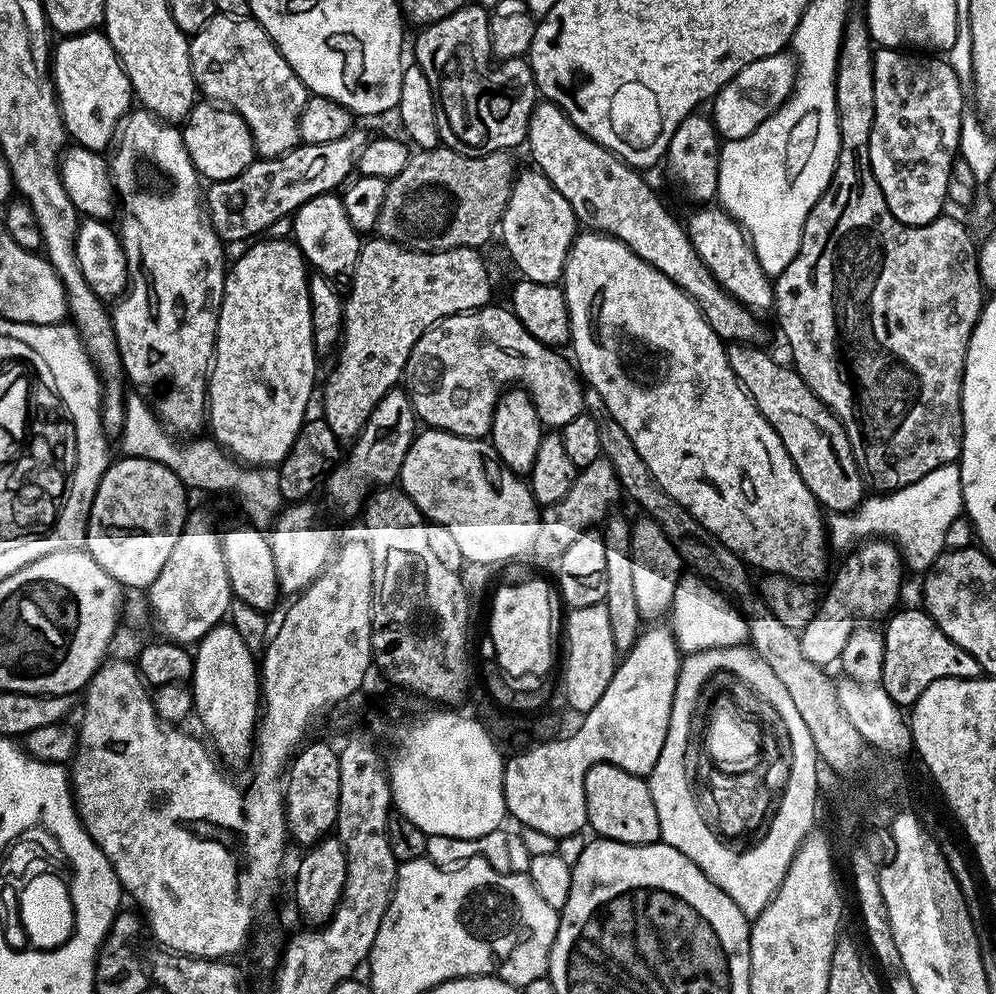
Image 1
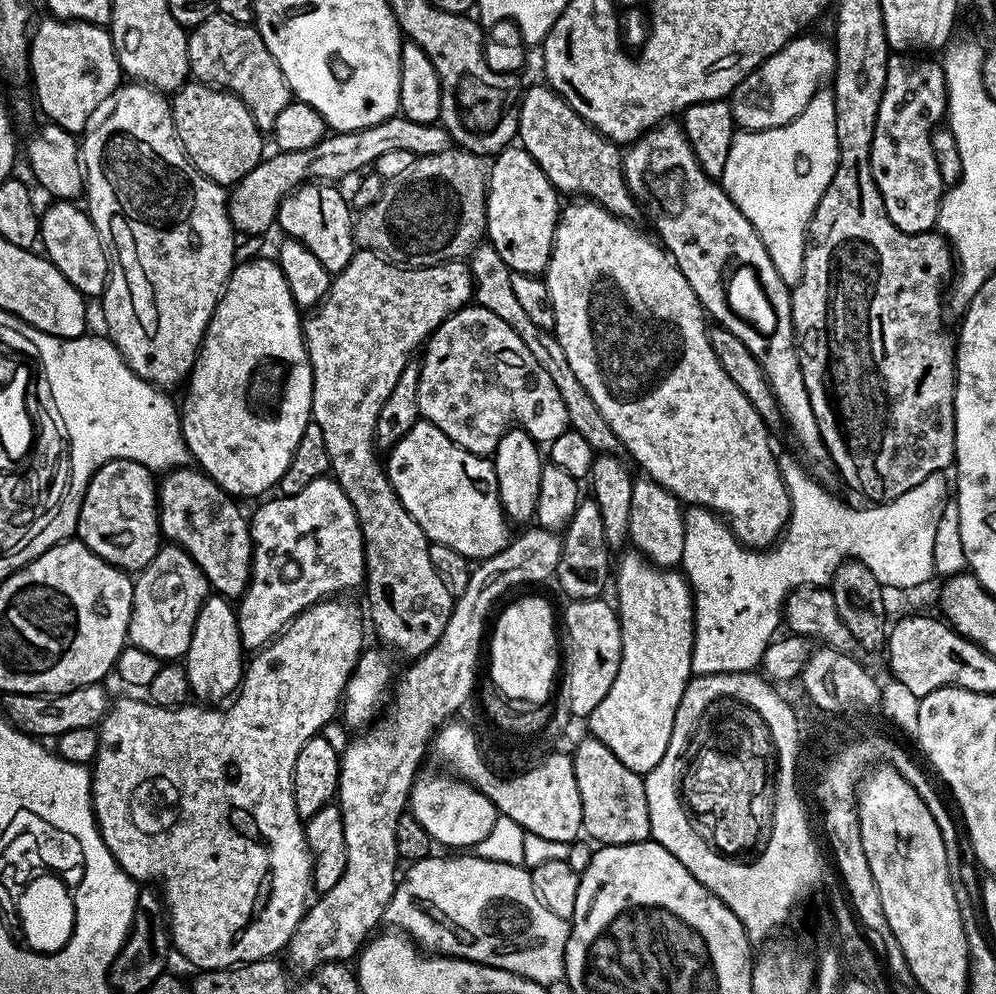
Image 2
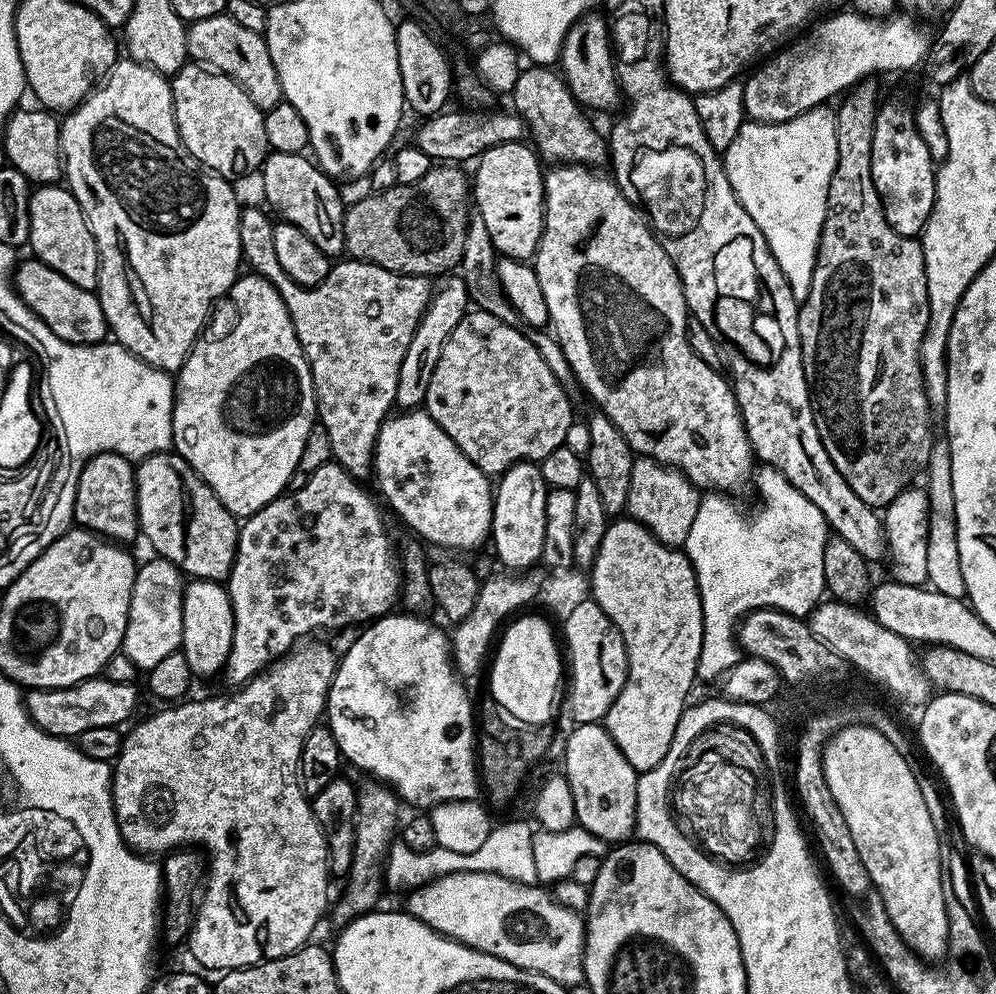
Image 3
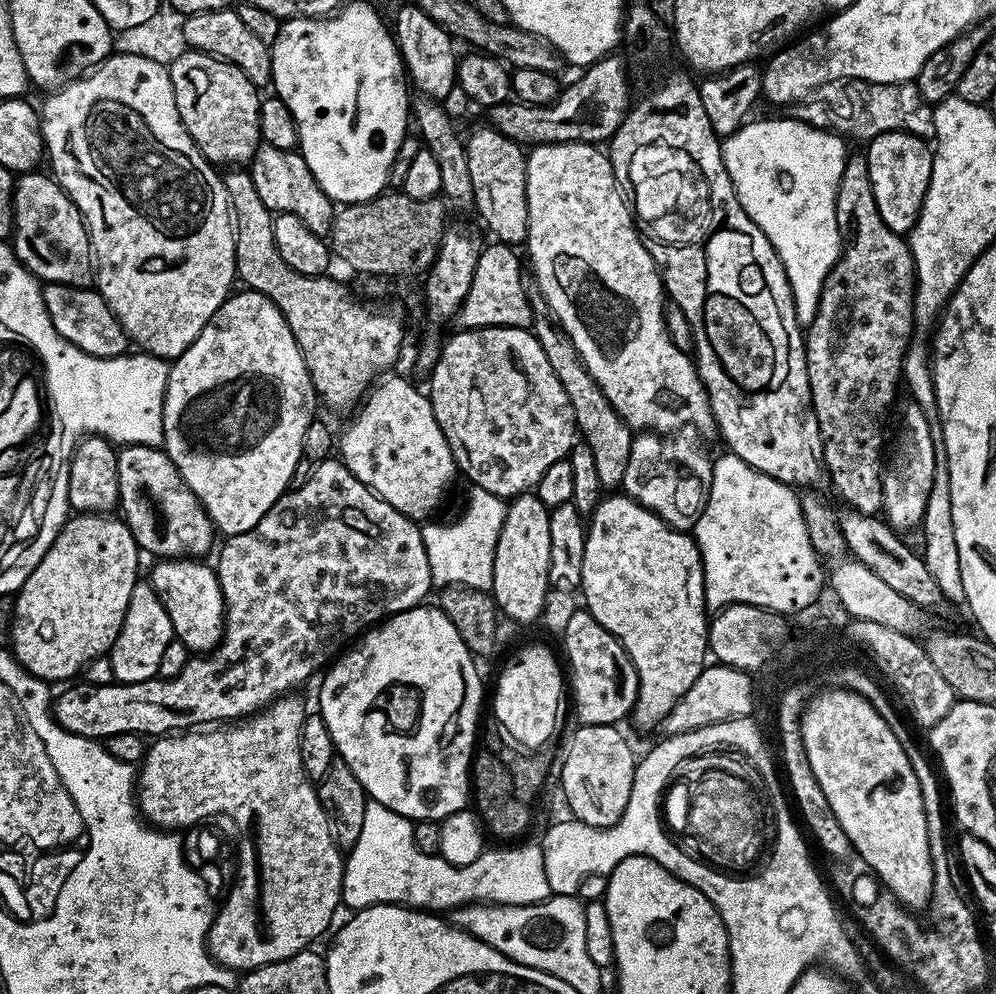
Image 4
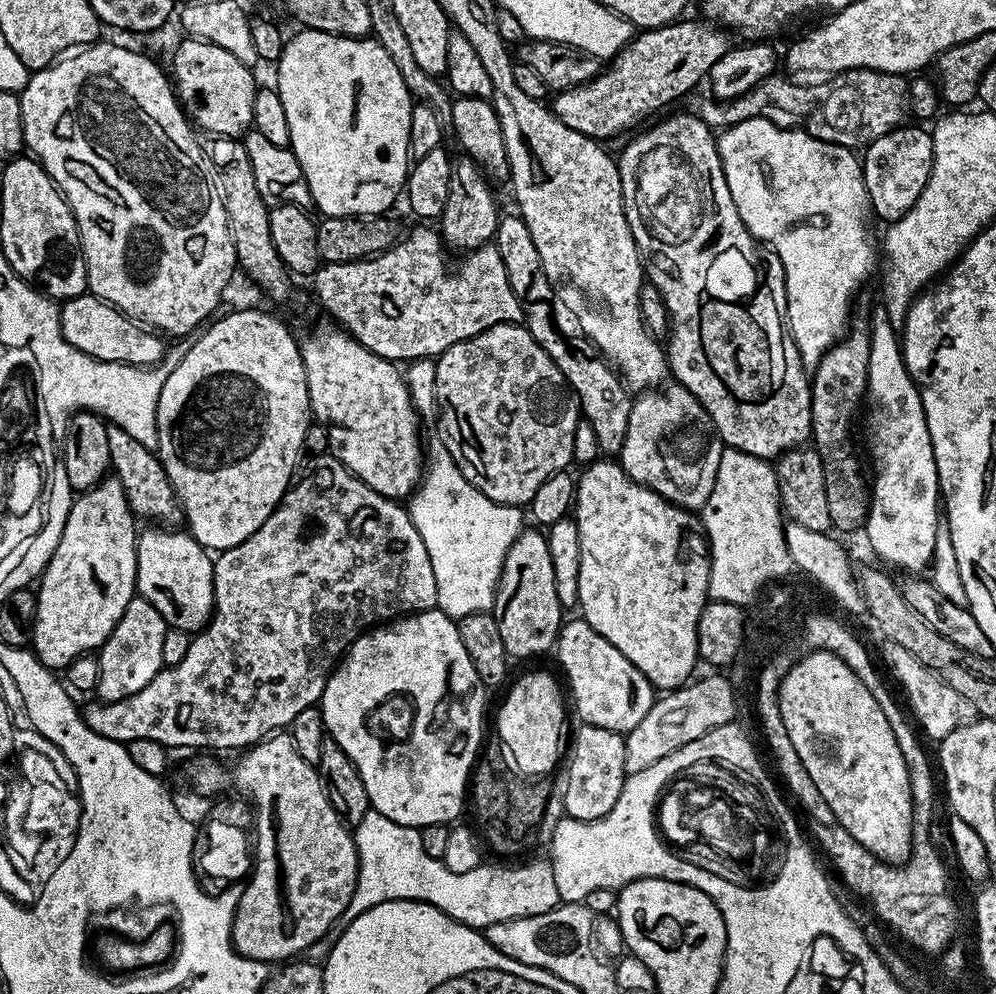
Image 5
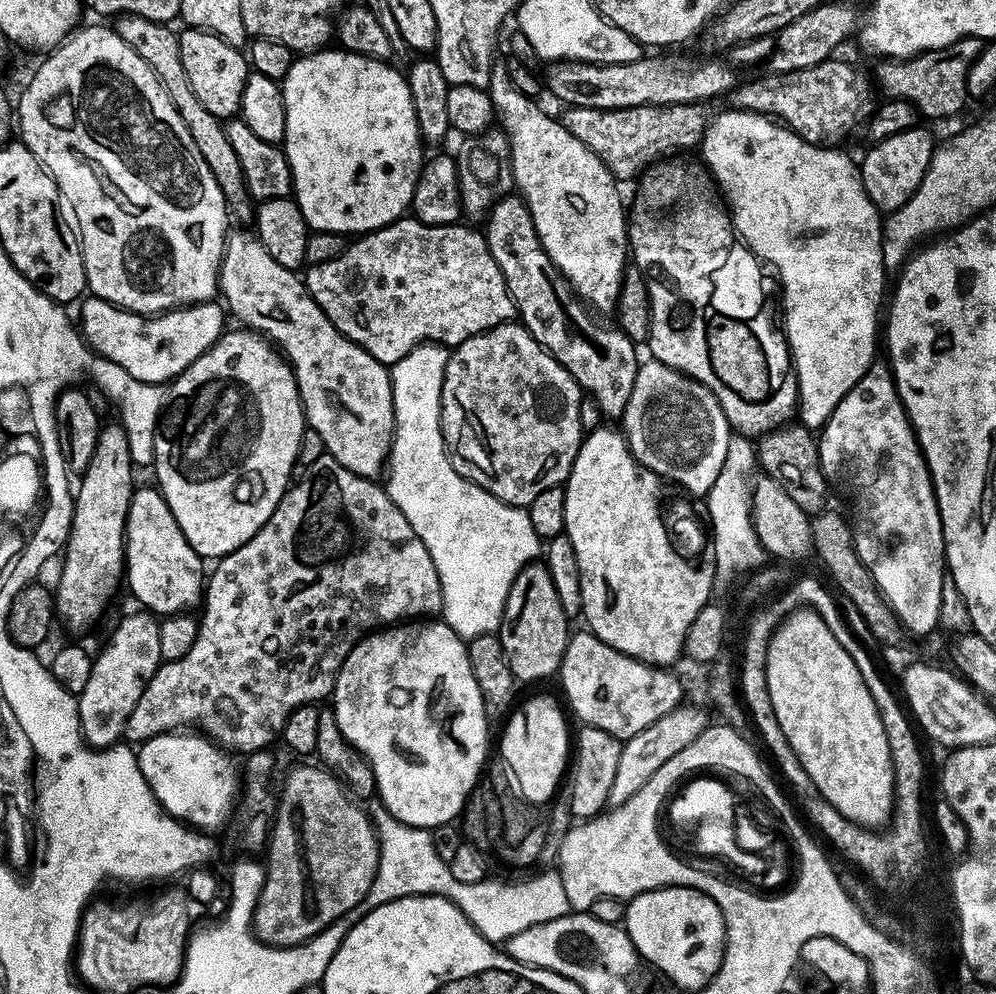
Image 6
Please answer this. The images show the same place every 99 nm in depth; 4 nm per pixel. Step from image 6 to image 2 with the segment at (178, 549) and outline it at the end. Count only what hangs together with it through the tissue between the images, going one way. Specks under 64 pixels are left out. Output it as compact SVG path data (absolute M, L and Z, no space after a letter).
M219 594L209 595L194 622L194 634L186 653L186 667L191 695L200 702L227 701L239 689L244 678L246 652L240 643L236 608Z

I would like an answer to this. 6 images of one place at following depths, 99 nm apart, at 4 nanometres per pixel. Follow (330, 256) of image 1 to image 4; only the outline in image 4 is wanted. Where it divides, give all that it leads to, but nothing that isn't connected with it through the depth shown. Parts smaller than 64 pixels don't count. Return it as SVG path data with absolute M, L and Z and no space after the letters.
M261 143L250 162L250 171L254 178L254 186L258 189L258 198L266 202L273 214L294 214L302 218L302 222L306 222L306 226L310 226L314 234L325 238L330 236L337 209L334 207L334 201L322 190L322 186L318 186L314 174L310 174L310 166L306 166L299 151L287 152Z

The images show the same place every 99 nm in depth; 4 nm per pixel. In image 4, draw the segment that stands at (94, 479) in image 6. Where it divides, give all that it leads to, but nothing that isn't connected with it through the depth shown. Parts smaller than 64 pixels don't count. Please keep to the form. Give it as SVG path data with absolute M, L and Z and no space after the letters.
M76 514L72 517L65 519L64 524L60 528L60 532L54 538L50 551L42 558L42 562L38 562L38 566L34 566L30 578L26 578L26 582L20 587L19 592L15 593L12 606L10 651L12 655L16 657L16 661L19 662L31 676L36 676L45 682L53 682L52 680L68 680L76 671L77 675L81 670L87 668L88 664L95 656L103 656L111 649L113 642L118 638L120 627L124 621L126 606L130 602L130 590L134 590L134 586L138 583L136 571L140 568L142 552L140 548L137 547L135 538L132 536L124 520L116 514Z

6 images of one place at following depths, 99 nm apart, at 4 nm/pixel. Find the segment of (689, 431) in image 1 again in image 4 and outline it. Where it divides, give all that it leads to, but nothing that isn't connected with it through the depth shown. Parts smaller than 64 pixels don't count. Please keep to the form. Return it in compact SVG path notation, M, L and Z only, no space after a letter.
M537 144L526 156L526 206L528 207L528 238L526 249L528 256L532 259L532 268L536 271L536 284L539 295L550 306L550 310L560 321L560 327L564 333L574 342L578 350L580 360L586 366L590 378L598 382L602 394L614 406L629 428L640 432L655 432L657 434L676 434L681 431L684 423L693 424L695 431L701 437L717 435L718 429L716 419L712 413L712 407L708 401L708 392L704 383L700 381L700 375L696 373L693 357L689 353L678 350L670 338L664 321L664 309L666 307L666 293L664 283L660 280L660 271L656 268L654 258L646 250L640 233L636 231L634 213L626 199L625 193L616 185L612 161L597 145L594 144Z

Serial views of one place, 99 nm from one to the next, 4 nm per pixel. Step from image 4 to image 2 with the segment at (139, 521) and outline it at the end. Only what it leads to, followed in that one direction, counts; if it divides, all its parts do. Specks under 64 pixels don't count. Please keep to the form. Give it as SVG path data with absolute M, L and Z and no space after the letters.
M190 466L172 469L158 486L158 503L160 505L161 535L184 548L208 580L209 587L228 600L238 600L248 588L252 571L252 533L246 516L238 508L239 504L224 489L218 487L199 469Z

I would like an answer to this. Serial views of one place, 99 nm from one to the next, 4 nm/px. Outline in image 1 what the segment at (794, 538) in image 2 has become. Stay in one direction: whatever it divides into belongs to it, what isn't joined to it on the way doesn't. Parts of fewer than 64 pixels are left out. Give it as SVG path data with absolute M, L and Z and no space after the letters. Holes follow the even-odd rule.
M959 463L938 466L930 474L922 474L918 482L896 492L872 494L852 512L835 513L827 521L826 532L833 549L852 550L865 538L891 538L907 567L919 574L931 569L934 561L945 551L948 531L964 512L962 474ZM695 574L681 575L672 599L670 627L676 645L684 654L715 648L739 648L749 639L748 621L744 613L720 589Z

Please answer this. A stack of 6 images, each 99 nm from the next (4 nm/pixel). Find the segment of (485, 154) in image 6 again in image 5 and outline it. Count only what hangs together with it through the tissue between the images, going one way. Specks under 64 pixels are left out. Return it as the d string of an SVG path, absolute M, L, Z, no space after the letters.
M467 154L461 155L461 160L453 159L450 195L446 198L446 210L442 210L438 221L440 239L451 251L453 248L459 254L467 254L475 248L481 248L495 237L502 209L496 205L496 196L492 193L491 186L493 187L484 169Z

